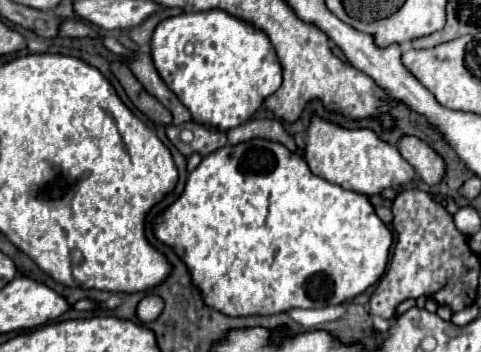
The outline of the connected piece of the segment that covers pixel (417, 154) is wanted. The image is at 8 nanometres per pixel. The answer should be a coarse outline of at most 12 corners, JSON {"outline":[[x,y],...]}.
{"outline":[[401,136],[401,156],[425,184],[447,174],[445,160],[425,140]]}

